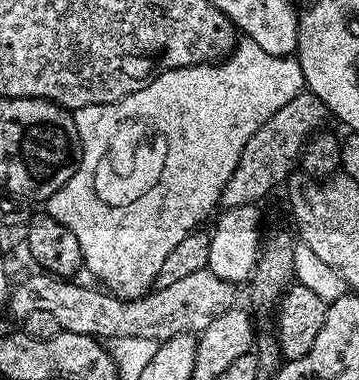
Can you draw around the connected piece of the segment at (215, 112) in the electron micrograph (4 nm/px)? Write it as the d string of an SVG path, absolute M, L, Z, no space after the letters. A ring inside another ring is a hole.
M242 41L235 46L233 52L227 55L224 61L215 62L213 65L201 63L195 67L163 71L162 74L155 75L149 83L139 87L136 93L132 93L120 101L81 107L79 111L73 112L73 117L78 130L78 141L82 144L82 158L76 173L72 173L72 177L51 199L45 200L45 210L56 221L60 221L60 225L68 225L68 229L72 229L72 233L76 233L76 241L80 241L80 253L85 270L87 272L90 270L103 283L98 282L107 292L118 299L141 299L142 296L151 293L156 277L160 273L160 265L164 265L168 253L172 253L172 249L176 249L176 245L180 245L180 241L184 241L184 237L199 230L205 224L202 222L205 221L206 214L214 206L216 208L219 206L224 185L228 181L228 177L232 177L248 137L252 137L252 133L256 133L256 129L260 129L260 125L264 125L264 121L268 121L268 117L272 117L272 113L276 113L276 109L284 109L284 105L288 105L288 101L292 101L292 97L302 94L305 87L306 78L297 58L264 53L264 49L260 49L260 45Z

